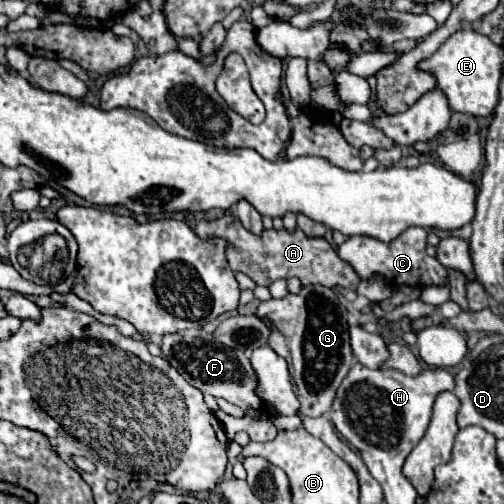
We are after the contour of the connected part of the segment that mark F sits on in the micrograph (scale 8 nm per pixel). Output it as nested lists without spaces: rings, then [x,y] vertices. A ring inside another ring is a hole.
[[[177,333],[163,337],[161,351],[163,351],[163,357],[167,357],[167,361],[185,377],[185,381],[191,383],[193,387],[197,387],[199,391],[209,393],[215,399],[221,397],[221,399],[241,407],[251,417],[261,417],[261,415],[271,417],[271,421],[279,429],[293,431],[293,429],[301,427],[299,417],[283,417],[283,415],[261,413],[261,399],[257,399],[257,395],[253,395],[253,387],[257,387],[257,375],[253,375],[253,367],[251,367],[249,359],[243,351],[221,347],[221,343],[213,343],[213,339],[209,339],[209,335],[181,337]]]

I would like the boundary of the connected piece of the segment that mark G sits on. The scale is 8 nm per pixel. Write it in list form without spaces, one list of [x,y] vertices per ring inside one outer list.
[[[321,285],[303,287],[299,295],[287,295],[285,299],[269,299],[257,307],[259,319],[273,327],[269,335],[269,347],[289,361],[295,395],[301,401],[301,417],[319,417],[331,409],[335,391],[353,365],[353,353],[349,345],[347,309],[341,307],[333,289]]]

